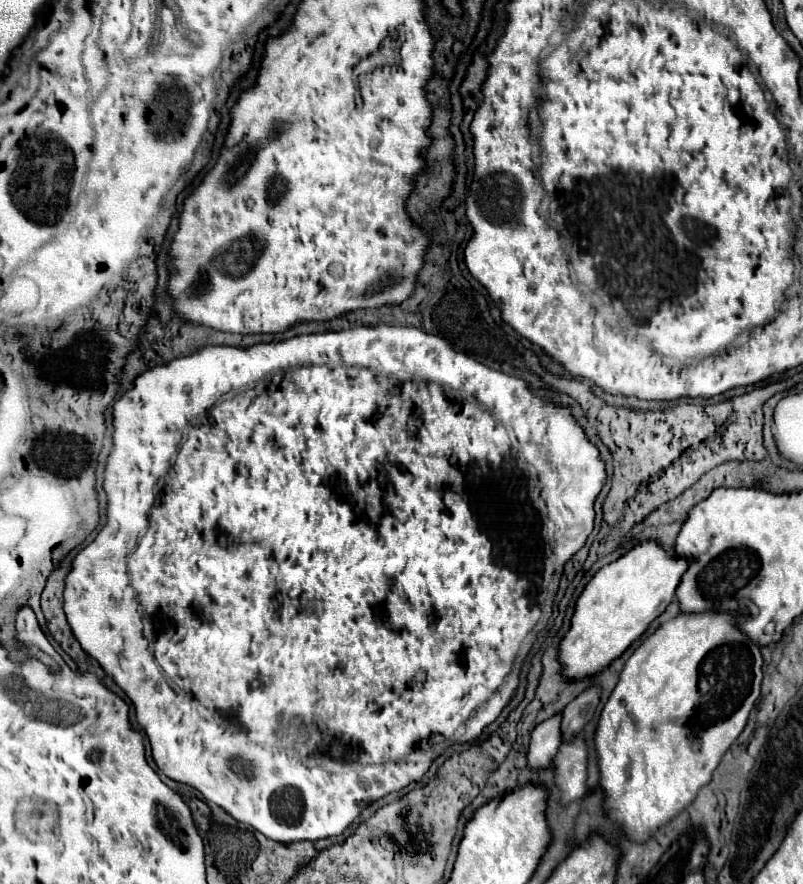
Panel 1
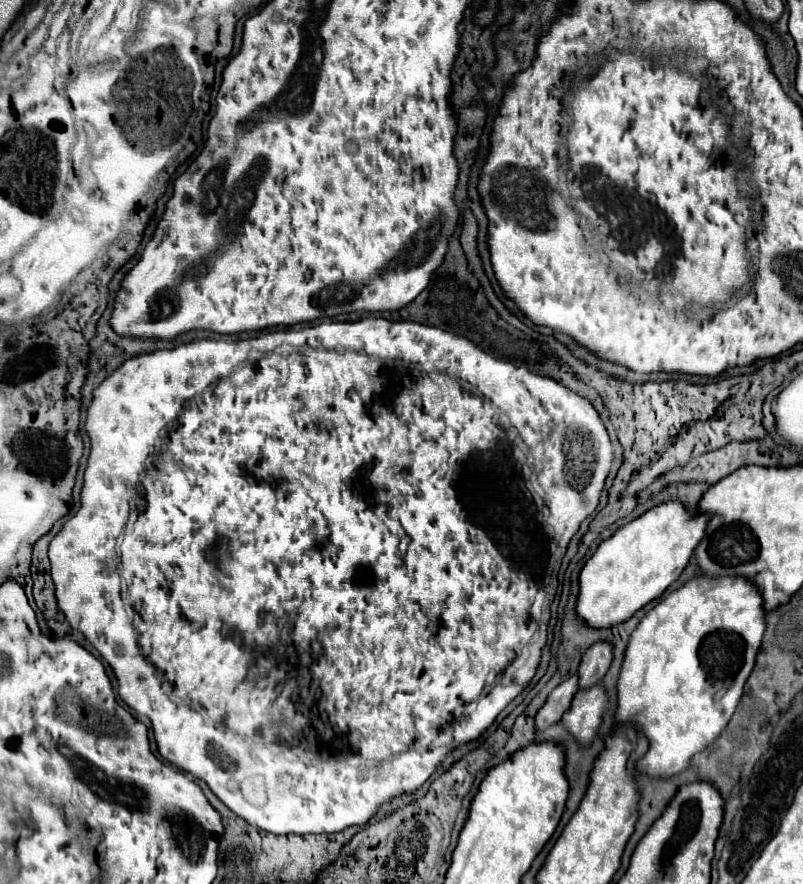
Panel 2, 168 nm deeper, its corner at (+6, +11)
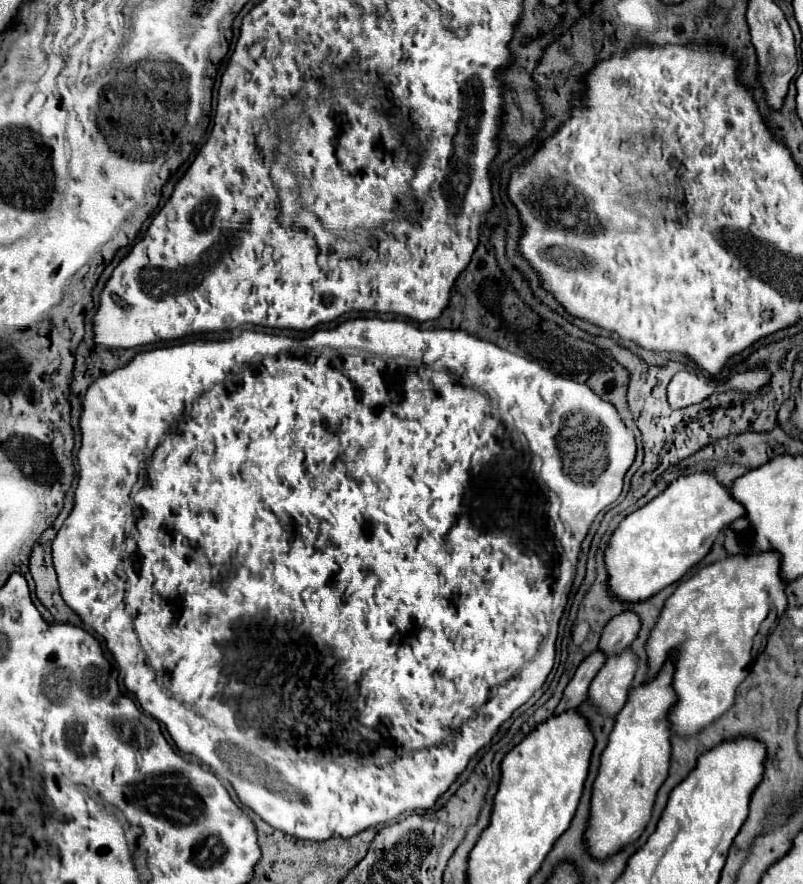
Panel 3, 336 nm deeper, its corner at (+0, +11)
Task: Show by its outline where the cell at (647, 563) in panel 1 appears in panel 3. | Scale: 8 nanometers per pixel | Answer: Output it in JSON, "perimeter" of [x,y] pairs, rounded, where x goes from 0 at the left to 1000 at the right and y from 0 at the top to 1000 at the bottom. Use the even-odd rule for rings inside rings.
{"perimeter":[[[861,535],[843,540],[826,558],[803,574],[781,583],[761,607],[753,626],[758,666],[776,680],[801,680],[826,664],[846,657],[868,639],[890,614],[898,596],[928,583],[928,574],[915,567],[888,535]]]}

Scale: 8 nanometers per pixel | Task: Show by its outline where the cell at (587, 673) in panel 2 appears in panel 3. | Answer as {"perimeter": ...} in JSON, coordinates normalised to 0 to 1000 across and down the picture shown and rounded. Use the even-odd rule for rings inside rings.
{"perimeter":[[[778,691],[773,696],[766,696],[751,712],[746,734],[753,736],[753,741],[766,741],[781,734],[788,723],[793,721],[798,709],[798,700],[788,691]]]}

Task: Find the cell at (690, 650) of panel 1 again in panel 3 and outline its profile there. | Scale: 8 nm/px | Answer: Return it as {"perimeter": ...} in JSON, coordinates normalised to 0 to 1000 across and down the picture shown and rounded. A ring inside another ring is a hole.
{"perimeter":[[[968,623],[938,626],[938,628],[905,628],[898,635],[873,641],[863,653],[846,660],[841,671],[828,680],[823,698],[811,714],[806,725],[808,761],[806,768],[816,766],[823,752],[831,748],[836,736],[843,736],[843,759],[838,766],[838,777],[843,784],[843,798],[836,802],[836,825],[846,831],[866,831],[895,809],[900,809],[915,793],[915,779],[930,766],[933,755],[940,743],[953,734],[953,721],[945,721],[948,705],[955,700],[963,684],[973,684],[973,696],[980,689],[978,673],[980,657],[973,653],[973,628]]]}

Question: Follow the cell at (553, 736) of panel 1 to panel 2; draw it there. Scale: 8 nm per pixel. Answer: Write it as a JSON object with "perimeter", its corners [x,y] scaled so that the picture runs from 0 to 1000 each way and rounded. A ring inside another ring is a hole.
{"perimeter":[[[719,764],[709,766],[709,770],[701,770],[694,779],[689,779],[684,784],[679,798],[666,809],[669,827],[676,827],[676,825],[691,820],[701,811],[701,807],[709,802],[716,784],[719,784]]]}

